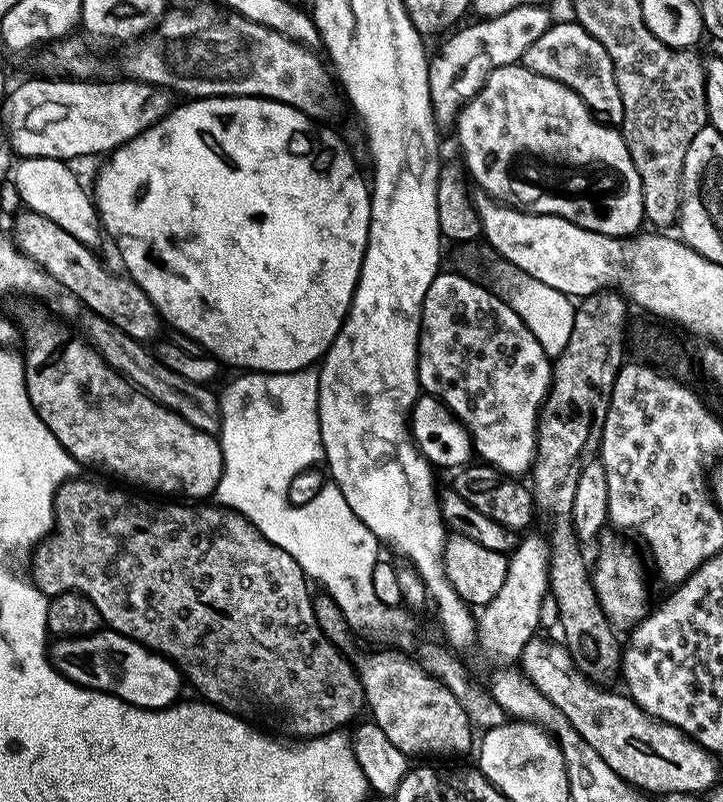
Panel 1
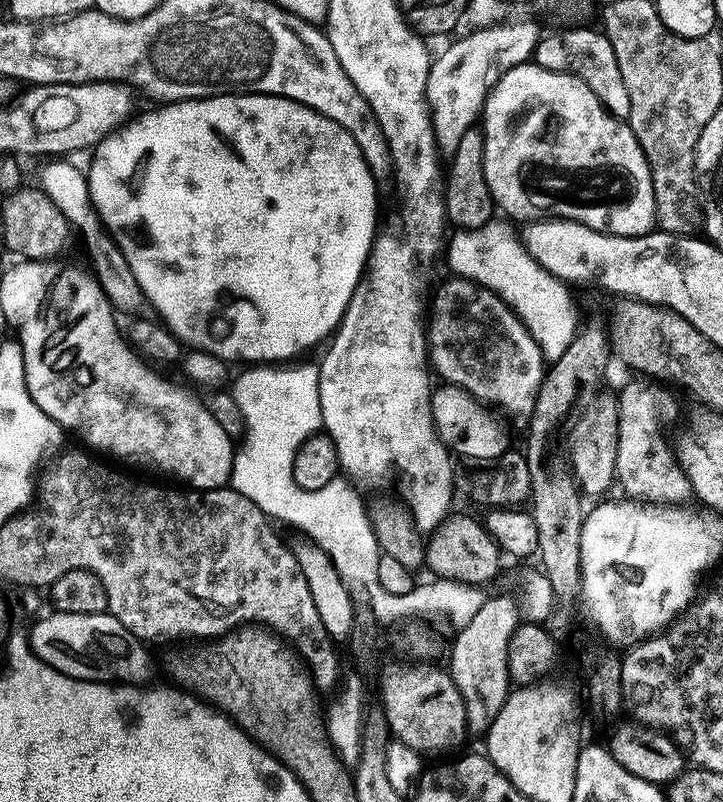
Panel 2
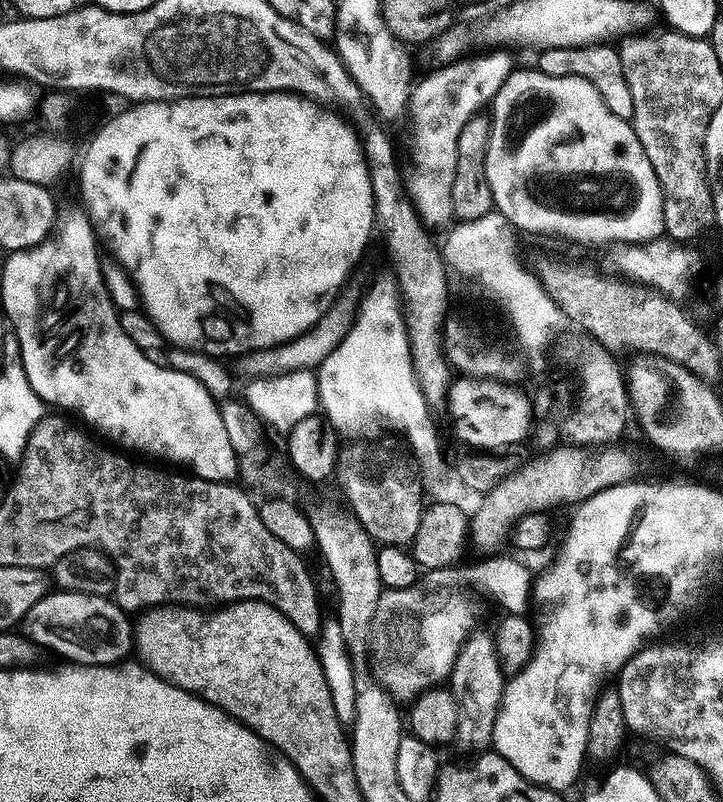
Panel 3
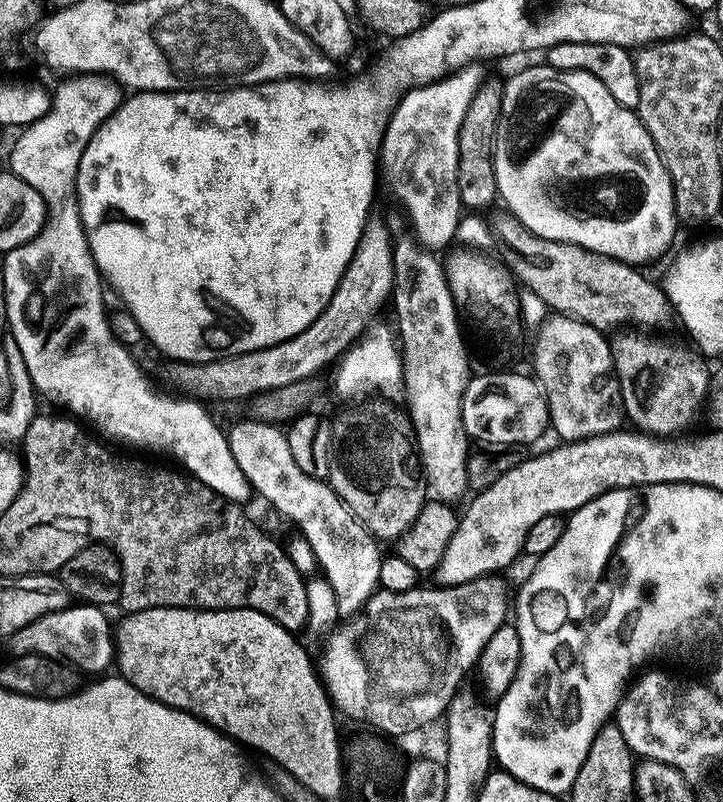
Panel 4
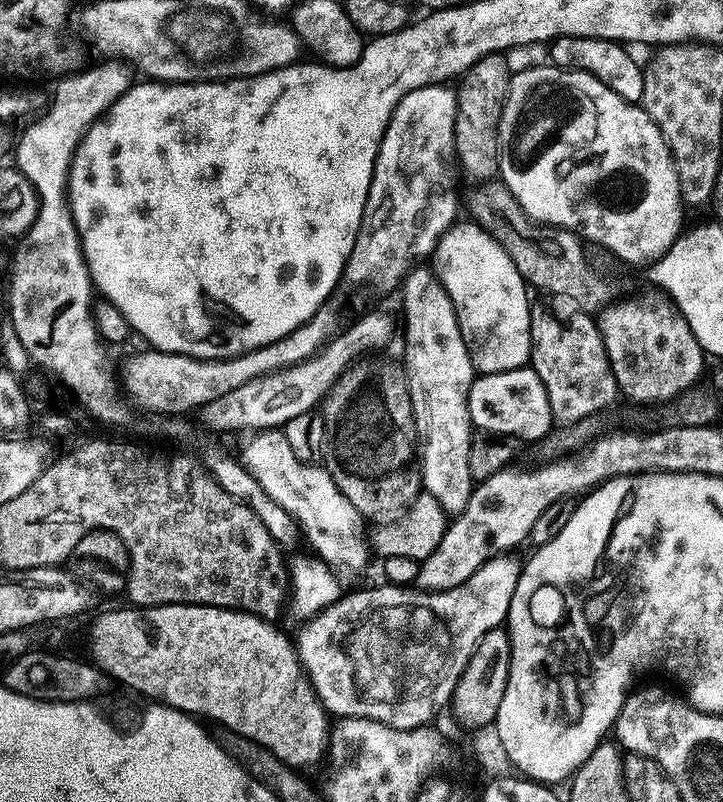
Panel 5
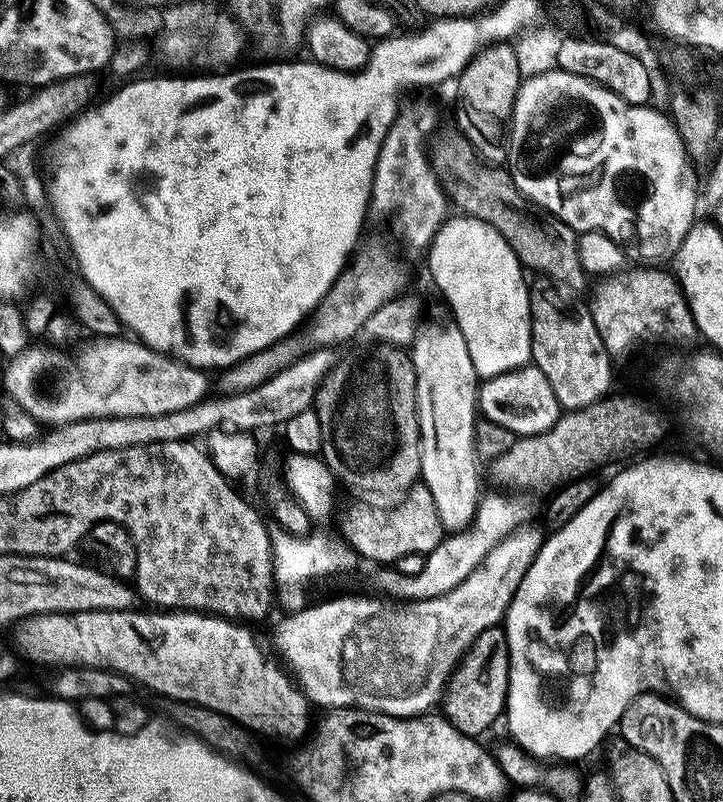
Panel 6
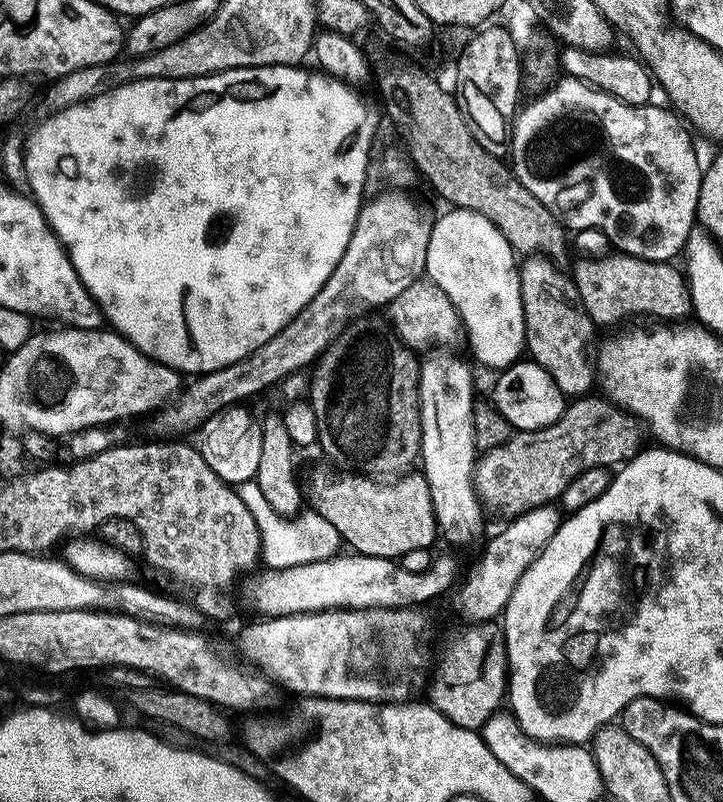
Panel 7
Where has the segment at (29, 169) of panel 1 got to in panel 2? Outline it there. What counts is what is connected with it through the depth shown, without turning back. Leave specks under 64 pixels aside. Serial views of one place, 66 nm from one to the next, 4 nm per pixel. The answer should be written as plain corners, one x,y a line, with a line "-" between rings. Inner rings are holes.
58,158
47,161
40,172
39,189
50,199
58,208
59,212
68,220
69,225
76,231
80,232
84,242
85,250
92,262
91,271
95,276
103,296
108,299
115,311
121,315
130,314
129,316
139,315
140,308
145,307
144,292
138,286
137,279
134,278
133,271
130,270
129,263
126,262
120,247
116,241
107,232
96,212
89,197
87,175
80,171
67,159

